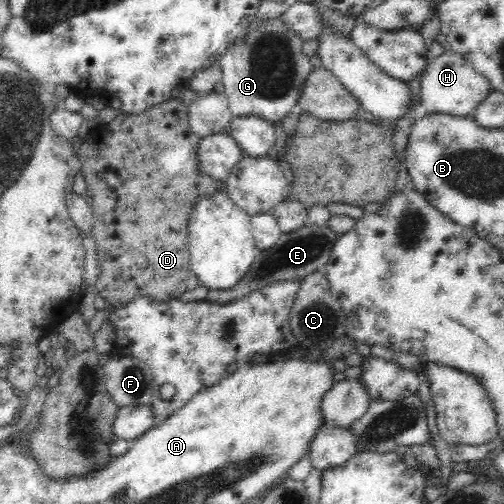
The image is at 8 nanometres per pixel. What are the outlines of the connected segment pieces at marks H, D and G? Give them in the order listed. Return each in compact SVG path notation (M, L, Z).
M445 50L436 58L429 59L424 72L421 74L420 92L421 104L417 107L414 118L424 114L444 113L458 117L468 117L472 110L484 100L490 92L490 83L483 74L473 69L473 64L465 57L452 50Z
M170 99L168 102L160 103L152 108L146 109L140 114L124 114L119 112L118 116L109 123L101 122L94 127L83 139L77 152L77 158L82 165L80 172L86 181L85 202L89 205L92 214L91 235L96 242L96 260L97 260L97 280L94 283L95 295L102 297L105 302L116 308L130 304L136 297L150 297L155 301L168 302L174 299L180 299L184 292L188 290L186 280L191 272L190 255L188 242L188 218L199 200L205 194L212 194L226 189L226 185L215 182L210 176L203 174L198 168L198 142L200 137L196 136L188 125L188 103Z
M281 16L278 19L262 23L246 39L223 54L219 62L223 72L221 82L224 85L225 95L229 100L229 109L233 116L257 116L274 123L282 120L288 112L296 111L296 100L302 92L306 77L313 69L310 61L308 61L309 58L302 54L303 41L296 33L292 33L292 30L286 27Z

